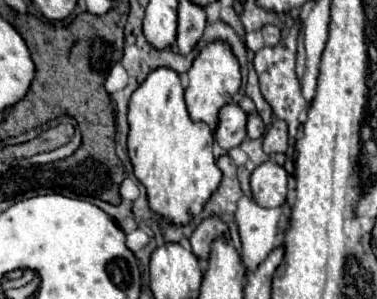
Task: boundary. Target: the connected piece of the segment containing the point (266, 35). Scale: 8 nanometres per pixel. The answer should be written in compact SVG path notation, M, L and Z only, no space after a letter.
M275 24L263 26L261 34L263 34L263 40L265 40L267 46L273 46L273 44L277 44L277 42L281 40L281 30L279 30L279 26L275 26Z

